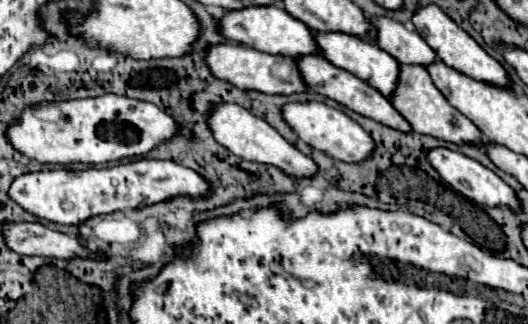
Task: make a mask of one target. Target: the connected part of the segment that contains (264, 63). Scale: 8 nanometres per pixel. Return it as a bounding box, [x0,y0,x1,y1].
[204,43,306,95]

